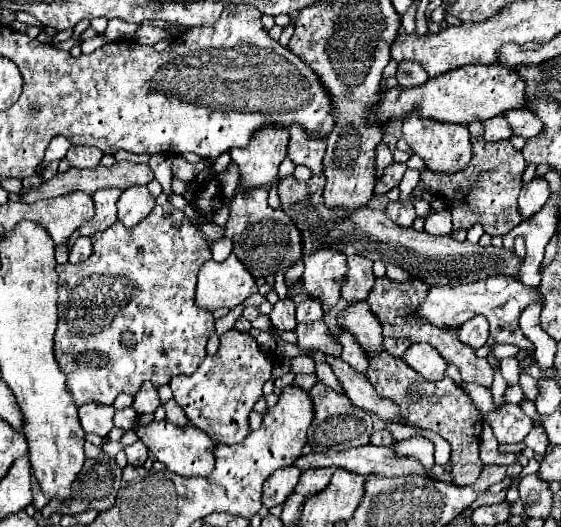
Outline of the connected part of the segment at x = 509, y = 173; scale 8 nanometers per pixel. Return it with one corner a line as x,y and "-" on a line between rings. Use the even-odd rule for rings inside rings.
479,121
469,125
471,143
473,143
473,159
471,165
463,173
439,177
439,173
431,173
429,169
421,171
421,185
429,187
435,193
447,195
447,205
453,213
453,227
469,229
473,223
481,223
485,233
489,235
505,235
513,227
517,227
523,219
517,209
517,197
521,191
521,175
525,171
525,159
521,151
517,151
509,141
493,141
487,143
483,139
483,125

